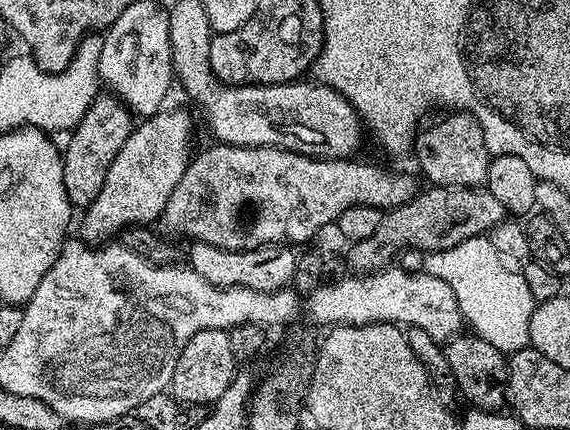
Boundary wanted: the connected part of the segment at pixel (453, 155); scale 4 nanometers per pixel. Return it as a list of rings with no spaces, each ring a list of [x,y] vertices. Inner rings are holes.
[[[449,112],[434,126],[420,131],[415,138],[415,155],[421,170],[435,186],[480,186],[487,180],[491,157],[483,140],[483,128],[468,112]]]

